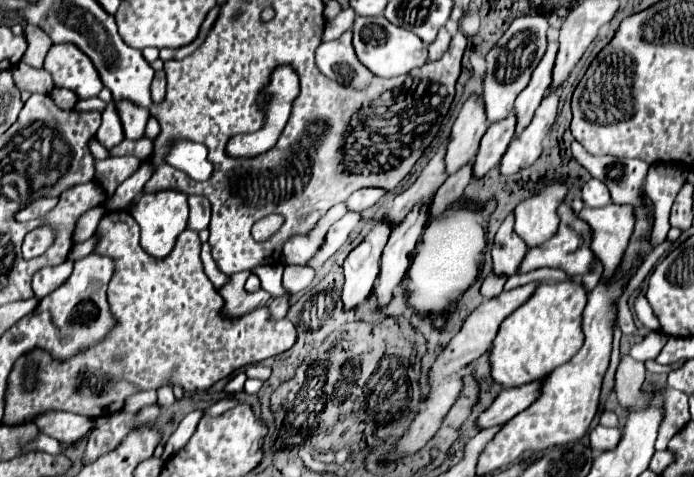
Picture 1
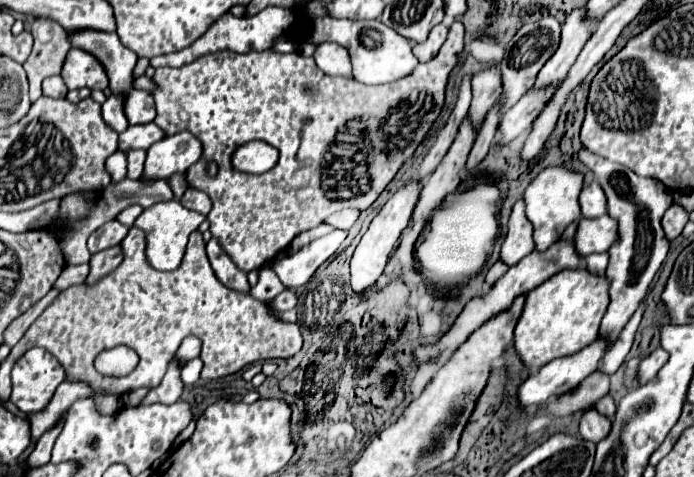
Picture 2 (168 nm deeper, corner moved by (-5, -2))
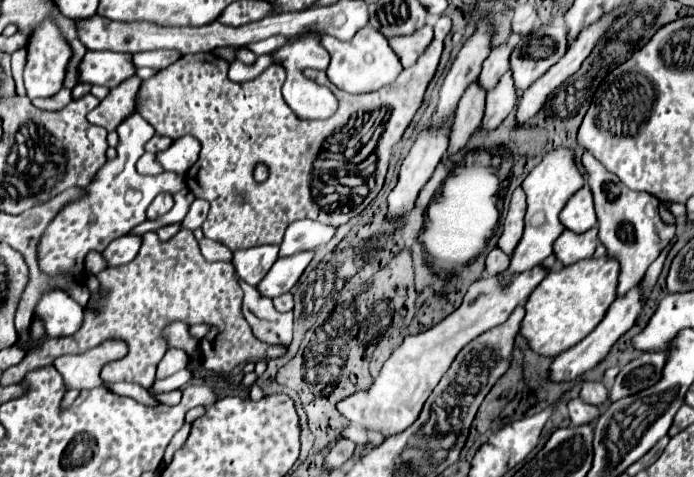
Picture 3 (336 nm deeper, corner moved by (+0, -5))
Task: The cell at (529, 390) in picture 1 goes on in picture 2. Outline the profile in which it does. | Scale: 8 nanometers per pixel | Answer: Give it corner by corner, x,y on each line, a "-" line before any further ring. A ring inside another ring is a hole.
603,339
599,341
593,341
591,345
587,345
585,349
581,349
579,353
575,355
569,355
569,357
561,357
561,359
555,359
547,365
543,365
539,371
531,373
519,387
517,391
517,397
519,397
519,407
525,409
525,407
531,407
531,405
541,405
541,403
547,403
551,397
559,397
567,391
571,391
573,387
577,387
589,373
593,373
597,367
599,367
599,361
601,357
605,355
605,343

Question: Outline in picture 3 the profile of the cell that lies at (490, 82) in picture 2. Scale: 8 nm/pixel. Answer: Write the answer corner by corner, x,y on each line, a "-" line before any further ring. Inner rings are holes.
504,42
496,48
492,48
490,56
484,60
484,66
482,66
482,72
478,76
478,82
486,88
486,90
492,90
500,76
510,68
508,66
508,60
510,60
510,52
512,52
512,46
510,42

